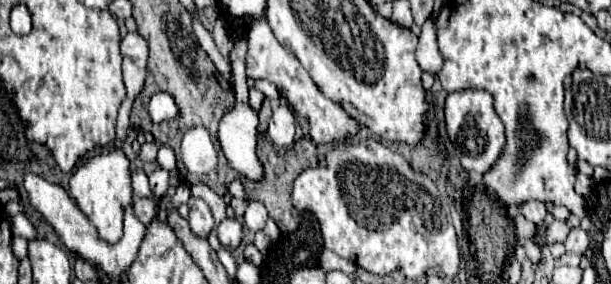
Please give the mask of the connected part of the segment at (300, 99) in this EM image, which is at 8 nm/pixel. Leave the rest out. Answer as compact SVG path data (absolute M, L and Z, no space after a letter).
M265 19L253 21L253 25L249 29L247 75L249 77L261 77L261 79L267 79L273 85L277 85L283 91L283 99L291 105L291 109L297 115L305 115L309 119L313 141L317 145L331 143L331 141L345 141L347 137L357 135L359 129L361 129L361 125L355 119L351 119L351 115L347 115L343 111L343 107L339 107L337 103L333 103L331 99L327 99L319 91L319 87L313 83L313 79L309 77L309 73L299 63L299 59L295 59L295 55L291 55L289 51L285 51L285 47L275 39L275 35L273 35L273 31L267 25Z

